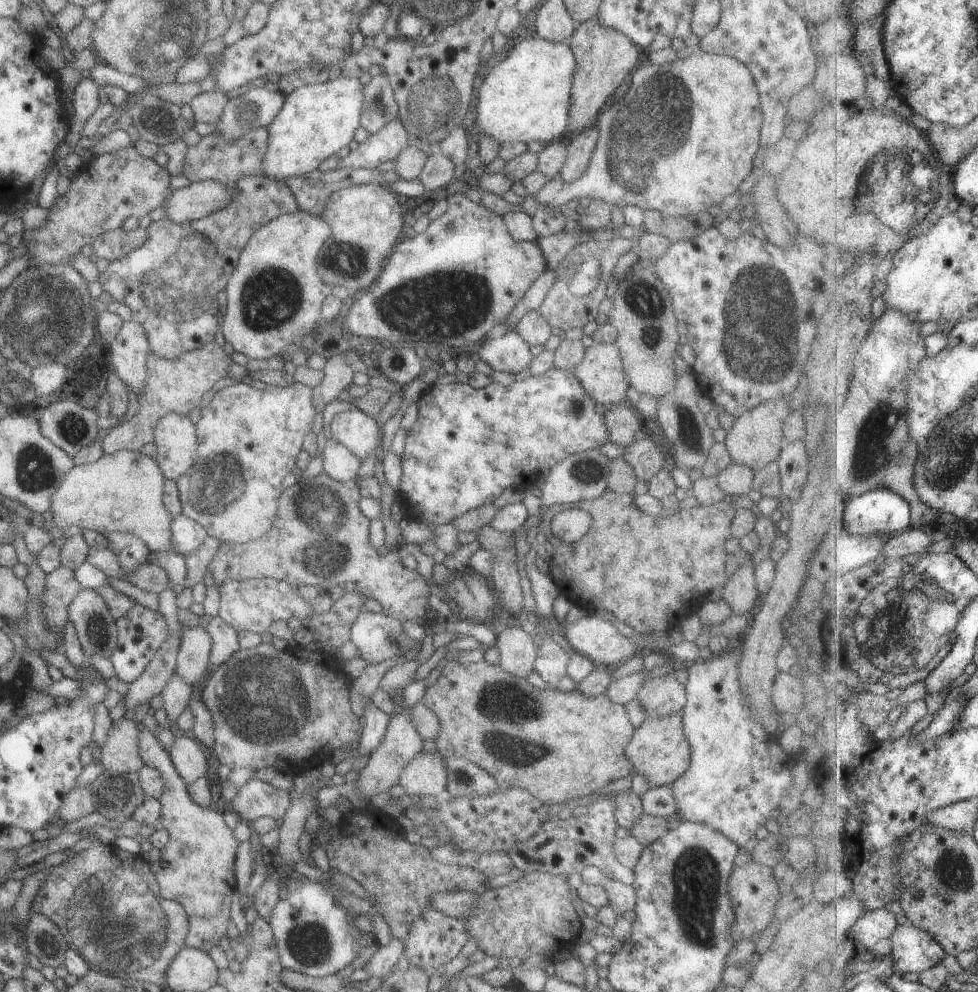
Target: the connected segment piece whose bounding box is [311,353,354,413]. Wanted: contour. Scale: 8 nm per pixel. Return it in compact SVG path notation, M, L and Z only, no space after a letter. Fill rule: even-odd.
M345 353L326 359L325 366L322 368L323 378L318 385L311 388L315 413L323 411L325 404L337 401L337 394L352 382L354 372L345 364L344 357Z

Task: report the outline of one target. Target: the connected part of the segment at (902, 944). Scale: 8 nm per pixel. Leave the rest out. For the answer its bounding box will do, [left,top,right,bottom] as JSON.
[891,922,946,975]

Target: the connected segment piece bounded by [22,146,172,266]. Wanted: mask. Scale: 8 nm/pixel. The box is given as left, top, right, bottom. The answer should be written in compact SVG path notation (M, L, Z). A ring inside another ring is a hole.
M133 146L93 157L73 177L67 192L57 194L47 209L45 224L37 230L22 232L26 254L31 256L30 266L68 262L98 234L121 227L127 217L139 218L149 214L172 191L169 189L171 176L166 169L153 159L140 155Z

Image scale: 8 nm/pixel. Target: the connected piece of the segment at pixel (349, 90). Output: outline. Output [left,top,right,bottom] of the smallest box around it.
[260,77,362,181]

